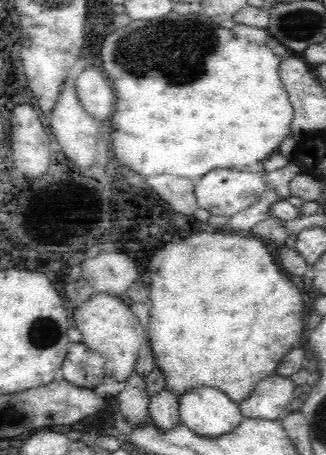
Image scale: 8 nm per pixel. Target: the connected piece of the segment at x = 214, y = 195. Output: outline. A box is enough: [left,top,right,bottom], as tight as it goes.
[195,170,266,216]

